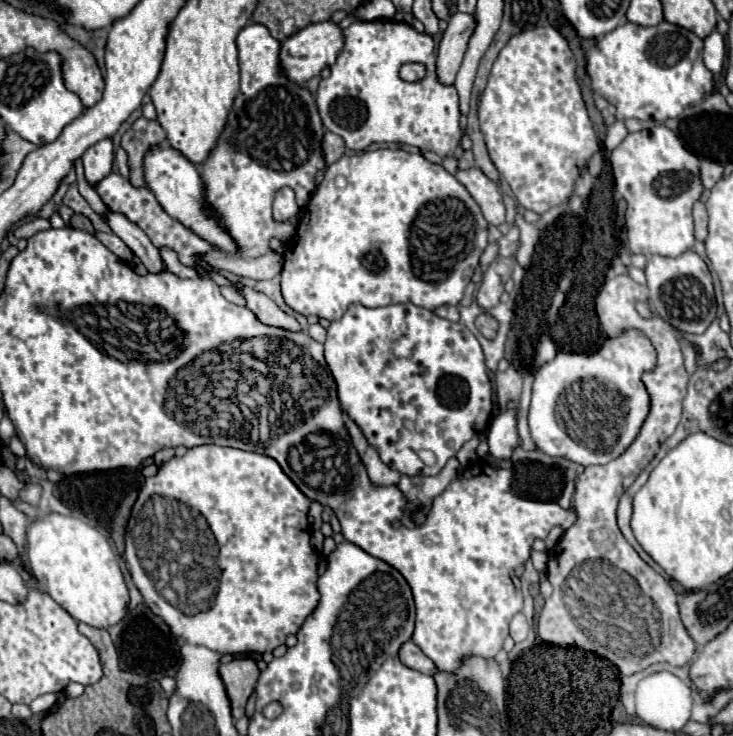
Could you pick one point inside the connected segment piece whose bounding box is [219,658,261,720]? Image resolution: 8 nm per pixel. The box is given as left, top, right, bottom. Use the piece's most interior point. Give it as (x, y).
(240, 676)

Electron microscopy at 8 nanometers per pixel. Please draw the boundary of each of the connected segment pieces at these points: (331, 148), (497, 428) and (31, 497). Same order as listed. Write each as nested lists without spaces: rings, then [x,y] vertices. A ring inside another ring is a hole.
[[[325,132],[323,140],[321,140],[321,150],[323,150],[323,156],[325,156],[325,166],[329,166],[345,154],[345,144],[343,144],[341,136],[337,136],[333,132]]]
[[[509,404],[509,412],[499,412],[489,426],[489,452],[497,460],[509,460],[517,442],[517,404]]]
[[[27,484],[27,488],[23,492],[19,492],[19,498],[29,502],[29,504],[37,504],[39,502],[39,496],[41,496],[41,488],[37,484]]]

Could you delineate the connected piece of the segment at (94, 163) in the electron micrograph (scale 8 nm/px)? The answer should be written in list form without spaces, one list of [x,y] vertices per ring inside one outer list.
[[[106,138],[90,147],[81,157],[85,180],[89,186],[97,186],[105,176],[111,174],[113,166],[113,142]]]

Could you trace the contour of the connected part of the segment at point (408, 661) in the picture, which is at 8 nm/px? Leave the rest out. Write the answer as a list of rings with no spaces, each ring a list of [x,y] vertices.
[[[411,640],[401,646],[399,658],[401,658],[401,662],[403,662],[405,666],[409,666],[409,668],[413,668],[413,670],[419,670],[419,672],[423,672],[423,674],[435,676],[435,674],[439,672],[437,666],[433,664],[433,660],[429,660],[429,658],[421,652],[421,648],[417,648],[417,644],[413,644]]]

